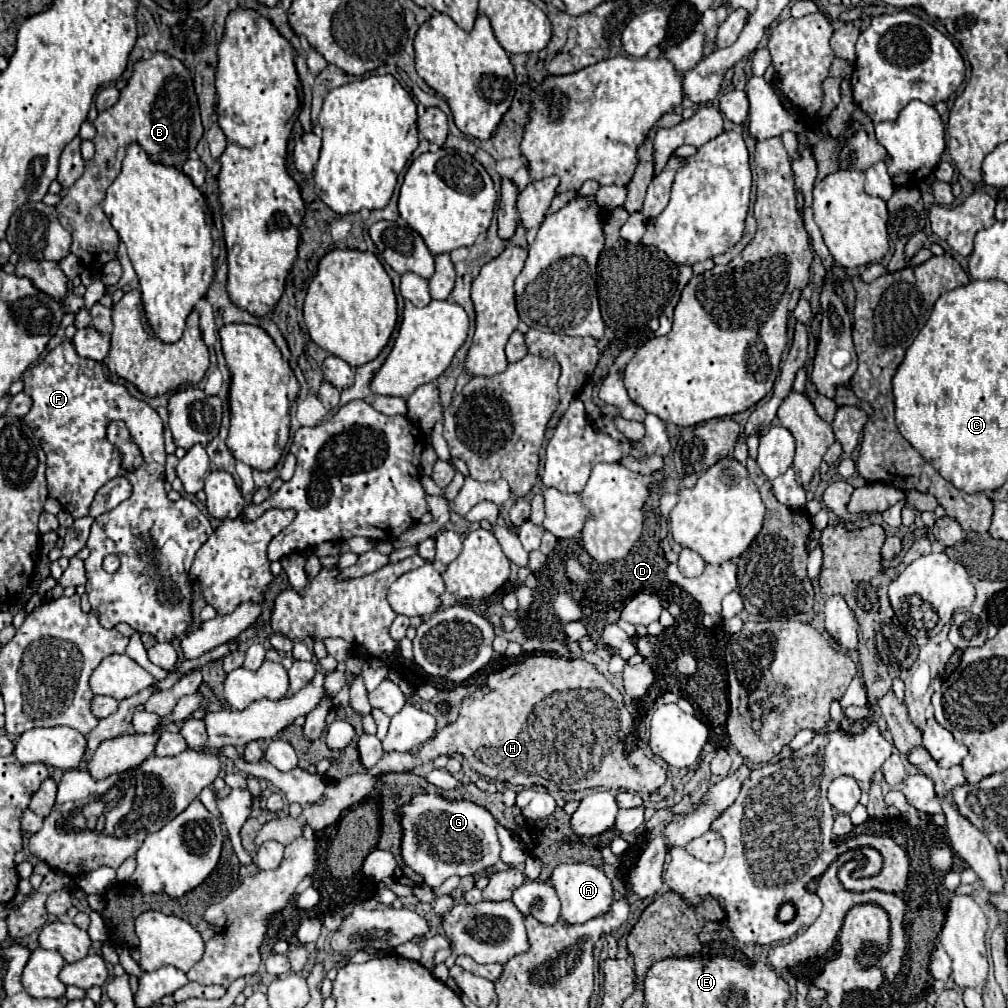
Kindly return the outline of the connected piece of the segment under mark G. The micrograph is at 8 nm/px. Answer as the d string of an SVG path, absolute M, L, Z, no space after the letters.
M420 794L410 800L408 806L400 808L402 824L404 824L404 840L402 840L402 858L404 862L420 876L430 888L438 888L450 876L468 876L480 870L492 868L500 860L500 842L496 832L496 820L486 810L472 802L456 802L446 800L438 794Z

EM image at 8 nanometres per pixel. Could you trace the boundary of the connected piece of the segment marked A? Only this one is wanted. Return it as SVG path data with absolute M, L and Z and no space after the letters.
M574 862L574 864L560 864L552 878L550 878L552 886L558 892L558 898L562 902L562 912L560 916L568 922L568 924L584 924L592 918L598 918L602 914L606 914L614 902L614 888L612 888L612 880L596 866L586 864L586 862Z

